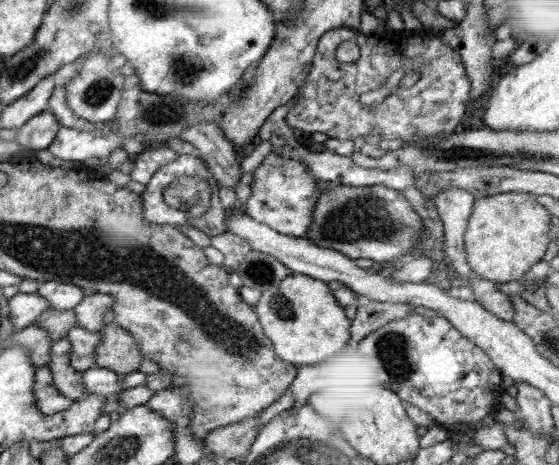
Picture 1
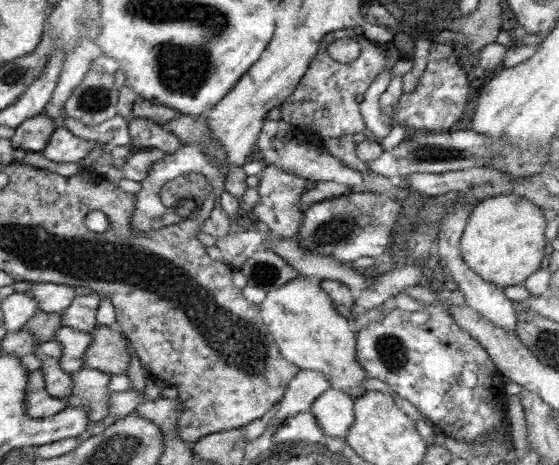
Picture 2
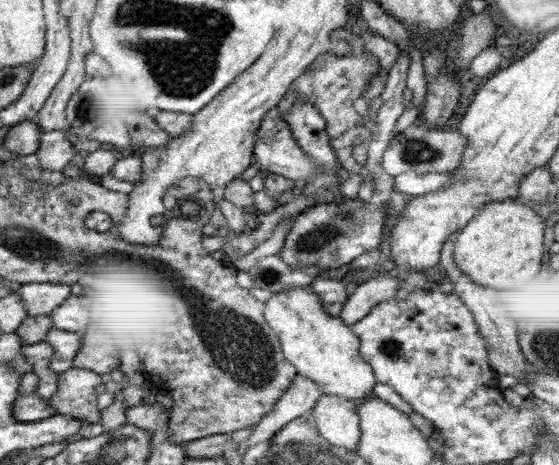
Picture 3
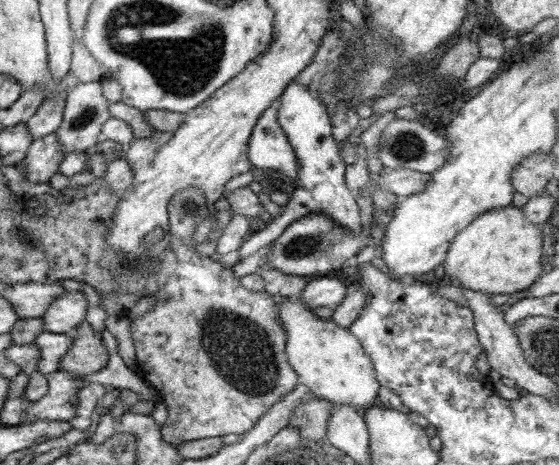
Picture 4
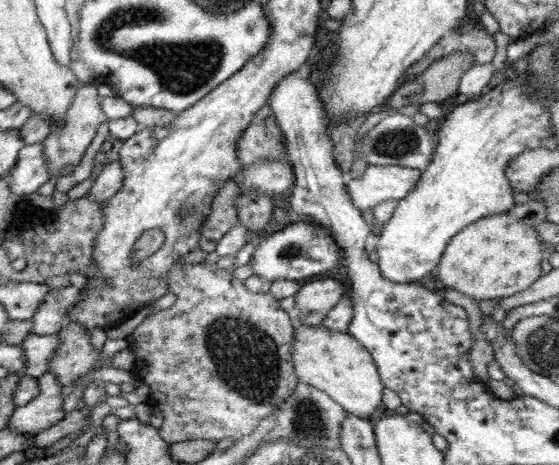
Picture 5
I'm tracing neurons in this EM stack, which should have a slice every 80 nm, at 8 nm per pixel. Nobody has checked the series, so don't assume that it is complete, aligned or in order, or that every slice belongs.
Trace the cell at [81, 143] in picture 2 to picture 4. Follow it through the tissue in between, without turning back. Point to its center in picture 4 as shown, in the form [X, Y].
[44, 159]

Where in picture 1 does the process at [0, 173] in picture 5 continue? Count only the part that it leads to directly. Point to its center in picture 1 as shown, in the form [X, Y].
[41, 132]

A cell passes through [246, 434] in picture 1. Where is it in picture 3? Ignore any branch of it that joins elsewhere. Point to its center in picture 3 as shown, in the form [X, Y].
[220, 446]

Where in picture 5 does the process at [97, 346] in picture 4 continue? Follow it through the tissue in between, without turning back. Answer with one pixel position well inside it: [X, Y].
[76, 356]

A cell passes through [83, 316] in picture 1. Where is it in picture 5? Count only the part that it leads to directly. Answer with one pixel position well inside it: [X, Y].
[53, 315]

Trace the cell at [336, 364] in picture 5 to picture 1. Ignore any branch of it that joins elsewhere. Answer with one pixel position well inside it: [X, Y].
[305, 322]

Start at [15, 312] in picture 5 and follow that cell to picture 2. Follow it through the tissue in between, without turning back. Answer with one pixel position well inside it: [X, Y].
[52, 298]

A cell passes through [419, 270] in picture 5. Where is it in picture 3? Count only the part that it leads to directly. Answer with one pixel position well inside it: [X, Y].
[518, 117]

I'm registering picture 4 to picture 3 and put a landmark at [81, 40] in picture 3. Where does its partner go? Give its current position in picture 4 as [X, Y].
[81, 40]

